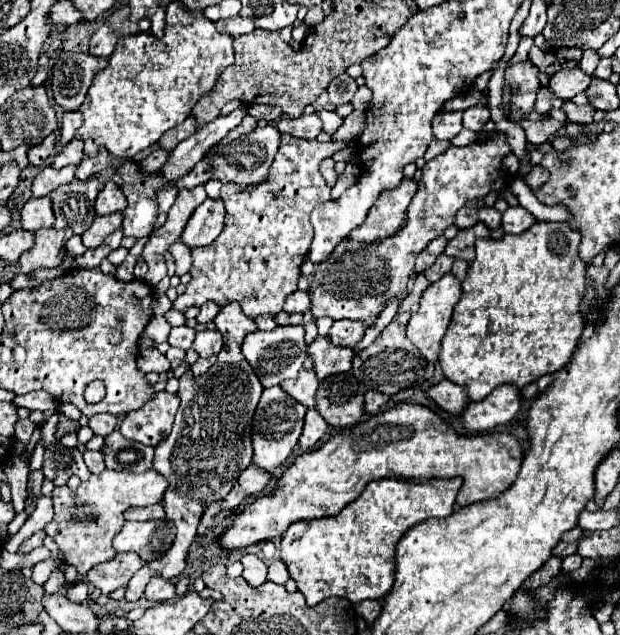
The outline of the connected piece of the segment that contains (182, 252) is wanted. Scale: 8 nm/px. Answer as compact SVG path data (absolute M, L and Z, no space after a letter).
M179 239L175 241L175 245L171 245L171 255L175 259L175 275L182 276L186 273L189 273L191 269L191 249Z

